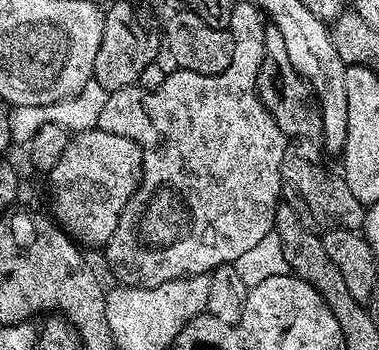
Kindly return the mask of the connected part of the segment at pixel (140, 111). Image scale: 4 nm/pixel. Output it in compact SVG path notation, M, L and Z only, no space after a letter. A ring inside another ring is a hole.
M169 71L154 90L143 90L137 84L112 90L107 103L103 103L103 111L99 111L97 128L132 141L143 141L141 182L135 195L129 197L127 207L123 207L114 234L103 249L107 265L109 261L126 286L150 289L180 277L212 274L222 267L232 266L255 243L274 232L277 207L282 200L283 171L277 167L277 153L273 153L273 149L249 129L249 121L241 117L237 93L213 93L213 81L201 81L198 73ZM153 185L177 185L177 189L189 197L193 229L189 229L189 237L177 245L177 253L153 253Z

